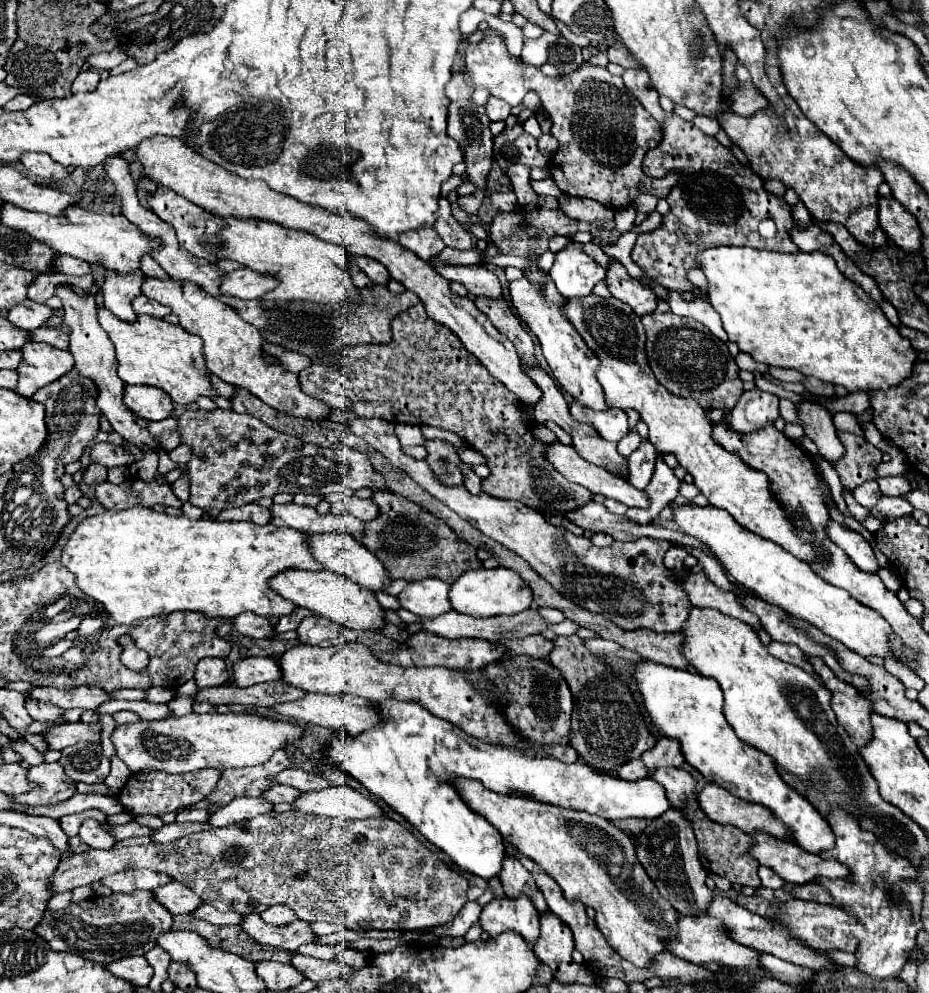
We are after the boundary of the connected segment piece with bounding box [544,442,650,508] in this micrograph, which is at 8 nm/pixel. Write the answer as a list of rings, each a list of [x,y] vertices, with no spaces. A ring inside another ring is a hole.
[[[552,442],[544,450],[544,458],[568,480],[588,488],[592,494],[602,494],[606,498],[624,502],[626,506],[648,506],[648,498],[642,490],[634,490],[624,478],[606,472],[600,466],[586,462],[572,446]]]

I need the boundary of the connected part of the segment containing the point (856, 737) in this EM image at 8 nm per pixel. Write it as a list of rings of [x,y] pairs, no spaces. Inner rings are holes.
[[[806,658],[806,660],[812,664],[814,672],[820,676],[824,688],[832,692],[832,710],[838,722],[844,726],[844,730],[850,734],[852,742],[858,748],[866,746],[866,742],[872,738],[870,702],[860,698],[854,686],[836,678],[836,674],[830,668],[826,668],[822,658]]]

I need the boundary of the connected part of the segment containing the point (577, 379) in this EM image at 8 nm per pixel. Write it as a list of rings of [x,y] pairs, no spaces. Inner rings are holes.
[[[520,278],[510,284],[510,294],[512,294],[514,308],[518,310],[518,316],[538,336],[538,340],[542,344],[544,358],[546,358],[558,386],[586,408],[608,410],[606,400],[604,400],[604,390],[594,374],[594,370],[598,368],[598,358],[594,358],[592,350],[582,342],[580,334],[574,328],[570,328],[570,322],[566,322],[566,318],[562,318],[562,302],[564,300],[554,290],[552,278],[548,278],[544,292],[538,292],[526,278]]]

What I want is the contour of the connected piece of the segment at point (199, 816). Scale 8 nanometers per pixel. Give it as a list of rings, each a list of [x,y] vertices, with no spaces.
[[[180,810],[176,816],[176,822],[204,822],[208,818],[206,810]]]

